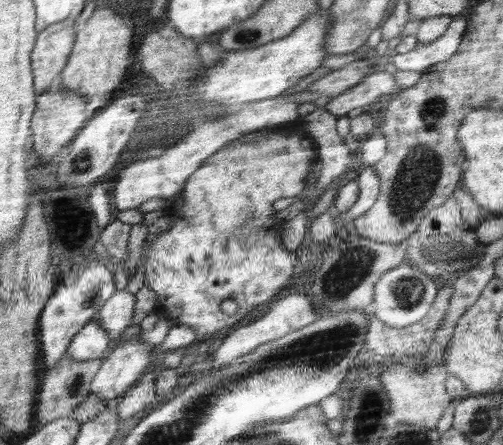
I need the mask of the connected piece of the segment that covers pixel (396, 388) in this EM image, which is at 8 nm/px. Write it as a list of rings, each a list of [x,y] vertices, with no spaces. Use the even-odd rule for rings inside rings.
[[[394,364],[390,368],[386,368],[380,378],[384,378],[384,386],[388,388],[388,398],[392,398],[392,410],[396,410],[404,422],[408,424],[421,424],[428,428],[436,428],[436,424],[442,413],[454,400],[446,392],[447,371],[442,366],[424,366],[424,368],[408,368],[408,366],[400,366]]]

